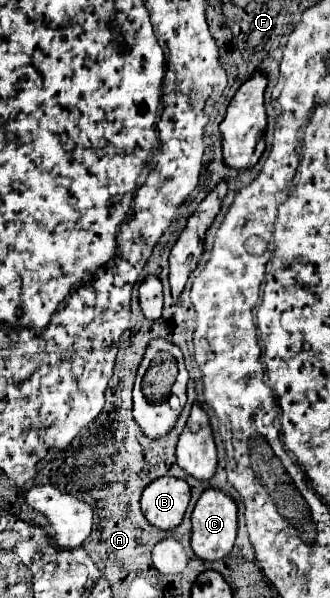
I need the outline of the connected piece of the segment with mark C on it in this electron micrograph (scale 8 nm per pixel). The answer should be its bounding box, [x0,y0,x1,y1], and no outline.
[191,488,237,562]

